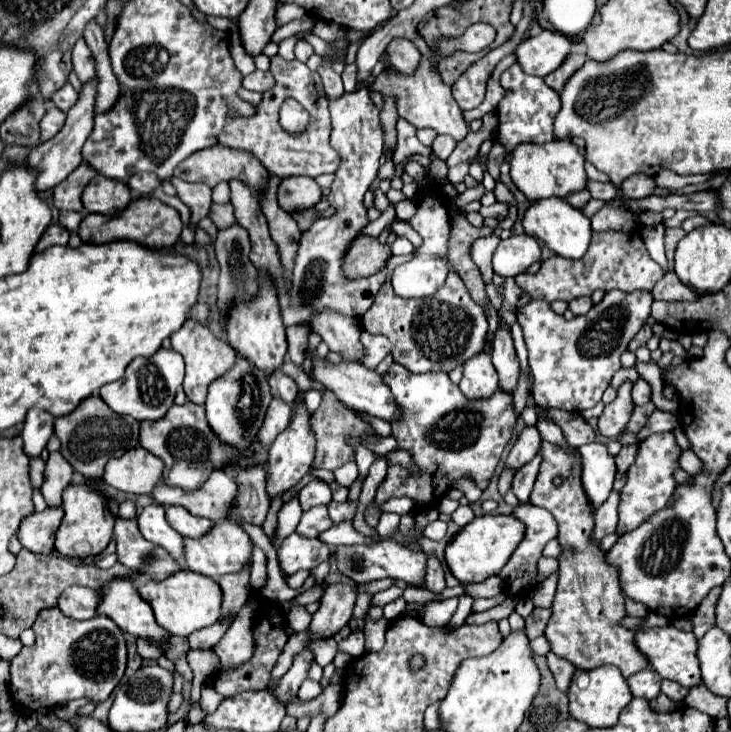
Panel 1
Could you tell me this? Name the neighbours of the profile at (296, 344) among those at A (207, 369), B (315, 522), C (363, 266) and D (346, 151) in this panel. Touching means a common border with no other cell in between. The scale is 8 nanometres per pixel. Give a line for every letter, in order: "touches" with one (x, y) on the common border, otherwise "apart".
A: apart
B: apart
C: apart
D: touches (298, 325)

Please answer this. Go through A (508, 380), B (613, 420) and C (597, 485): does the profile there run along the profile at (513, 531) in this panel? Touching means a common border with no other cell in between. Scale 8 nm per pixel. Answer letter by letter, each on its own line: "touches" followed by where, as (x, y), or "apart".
A: apart
B: apart
C: apart

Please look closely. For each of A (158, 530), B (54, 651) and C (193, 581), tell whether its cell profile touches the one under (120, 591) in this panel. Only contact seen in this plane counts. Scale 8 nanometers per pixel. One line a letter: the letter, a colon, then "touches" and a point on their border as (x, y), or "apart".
A: apart
B: touches (112, 621)
C: touches (152, 611)

